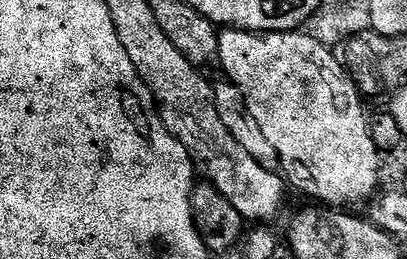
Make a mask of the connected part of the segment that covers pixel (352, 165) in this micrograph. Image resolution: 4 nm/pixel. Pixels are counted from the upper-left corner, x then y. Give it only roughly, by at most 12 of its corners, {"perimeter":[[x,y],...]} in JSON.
{"perimeter":[[225,27],[219,65],[329,207],[377,193],[382,154],[343,61],[302,30]]}

